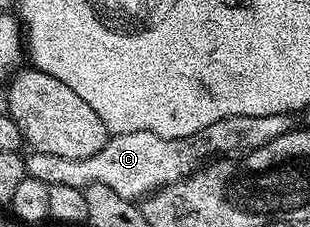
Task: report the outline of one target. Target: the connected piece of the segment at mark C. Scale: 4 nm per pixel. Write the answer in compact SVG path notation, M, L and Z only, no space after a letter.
M270 113L261 117L225 117L213 121L213 125L209 125L201 133L189 135L184 139L166 139L148 131L112 134L101 153L93 153L93 157L84 159L56 157L54 153L31 151L26 156L27 174L50 187L71 185L85 188L94 183L109 185L109 189L121 193L121 197L139 201L159 188L190 175L208 157L227 157L232 153L251 151L254 147L268 143L273 137L292 130L293 123L290 117L277 114Z

